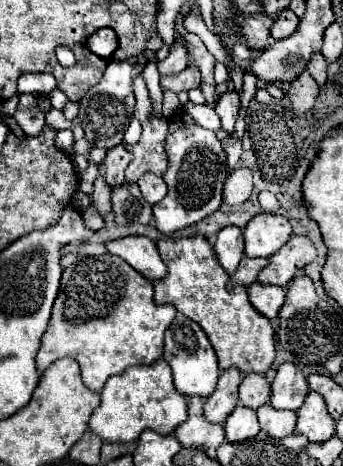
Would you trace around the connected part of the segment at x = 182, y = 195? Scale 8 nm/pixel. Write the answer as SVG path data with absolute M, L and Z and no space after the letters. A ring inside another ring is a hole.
M174 114L170 118L170 132L166 138L166 154L170 158L170 168L164 174L168 184L168 194L158 202L154 212L156 228L162 234L172 234L186 226L204 220L208 214L216 212L222 204L222 188L228 178L226 154L214 132L198 126L188 114Z

